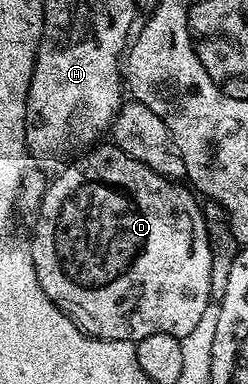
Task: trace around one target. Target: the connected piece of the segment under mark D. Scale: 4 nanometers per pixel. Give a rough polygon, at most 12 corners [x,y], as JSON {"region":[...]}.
{"region":[[123,149],[50,182],[29,252],[94,339],[184,340],[198,196]]}

